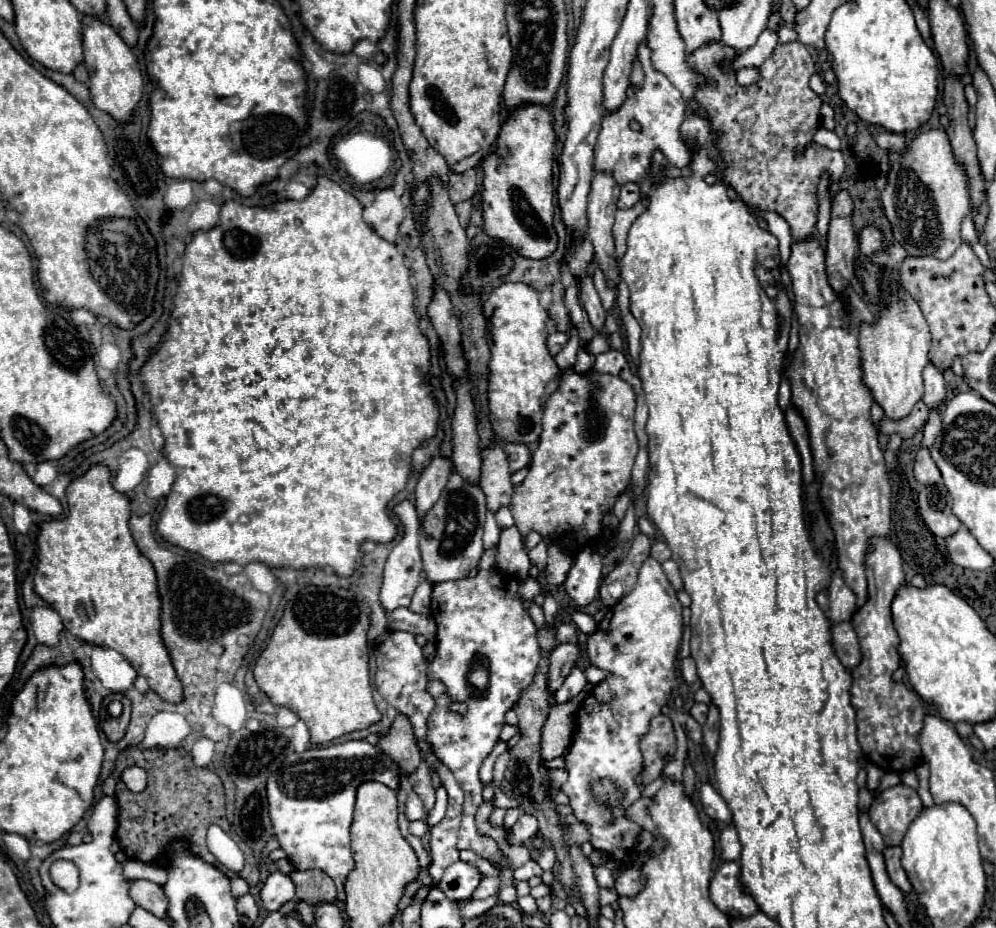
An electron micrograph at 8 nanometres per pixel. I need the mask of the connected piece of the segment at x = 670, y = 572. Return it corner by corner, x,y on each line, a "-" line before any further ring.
666,561
666,563
662,563
662,569
664,569
664,573
666,573
666,577
670,579
670,583
674,585
674,589
676,591
680,591
682,589
682,579
680,579
680,571
678,571
678,565
676,565
676,561

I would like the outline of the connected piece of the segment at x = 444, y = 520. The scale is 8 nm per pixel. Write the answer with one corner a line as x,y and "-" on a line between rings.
452,473
438,503
422,521
420,551
424,561
424,579
430,585
442,581
456,581
468,577
468,573
478,567
484,553
482,547
482,527
486,515
486,497
480,487
472,487
462,481
460,473

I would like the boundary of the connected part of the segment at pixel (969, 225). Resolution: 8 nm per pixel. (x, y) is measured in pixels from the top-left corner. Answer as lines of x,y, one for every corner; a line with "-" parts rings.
970,215
962,223
962,241
968,243
968,245
974,245
978,241
978,233
976,233
974,221
970,221

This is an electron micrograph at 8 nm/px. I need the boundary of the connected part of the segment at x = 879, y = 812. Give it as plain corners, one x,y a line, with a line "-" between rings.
900,783
890,789
884,789
874,799
868,815
870,821
876,825
876,829
882,833
884,843
892,847
902,843
910,821
914,821
914,817
920,811
922,811
922,801
918,793
912,787

